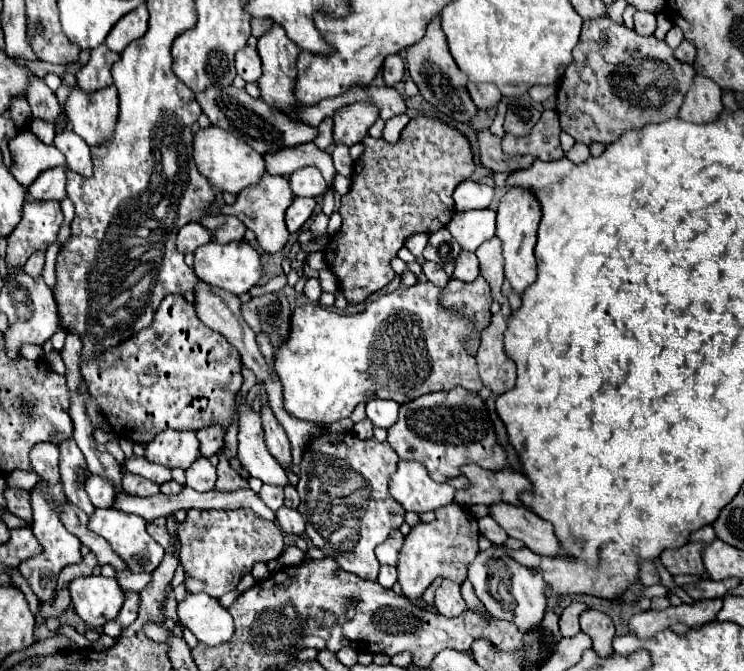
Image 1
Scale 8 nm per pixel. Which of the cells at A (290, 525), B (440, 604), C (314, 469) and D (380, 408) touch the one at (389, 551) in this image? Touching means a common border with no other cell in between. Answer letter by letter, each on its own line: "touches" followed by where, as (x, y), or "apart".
A: apart
B: apart
C: touches (382, 542)
D: apart

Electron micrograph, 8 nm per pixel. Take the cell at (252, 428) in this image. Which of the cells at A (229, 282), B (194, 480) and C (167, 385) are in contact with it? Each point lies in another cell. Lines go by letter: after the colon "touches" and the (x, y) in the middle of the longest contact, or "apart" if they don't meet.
A: apart
B: apart
C: touches (234, 400)

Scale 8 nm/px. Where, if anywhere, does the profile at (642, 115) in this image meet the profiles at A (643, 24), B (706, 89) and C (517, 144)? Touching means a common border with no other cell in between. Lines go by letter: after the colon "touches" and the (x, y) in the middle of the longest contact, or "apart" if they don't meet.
A: touches (640, 34)
B: touches (685, 95)
C: touches (558, 119)

